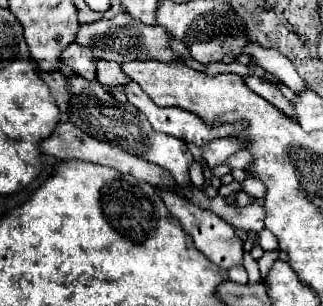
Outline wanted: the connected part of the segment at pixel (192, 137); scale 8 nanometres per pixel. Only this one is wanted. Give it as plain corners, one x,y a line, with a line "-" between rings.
128,82
122,86
114,86
110,88
110,94
114,92
124,92
128,102
134,104
150,122
150,126
156,132
164,132
170,134
174,138
180,138
184,142
194,142
196,146
204,146
206,142
214,140
214,138
226,138
232,136
236,130
240,130
244,124
234,124
234,126
222,126
218,130
202,124
202,120
198,120
198,116
194,116
192,112
186,112
182,108
160,108
156,106
150,96
136,84
136,82

